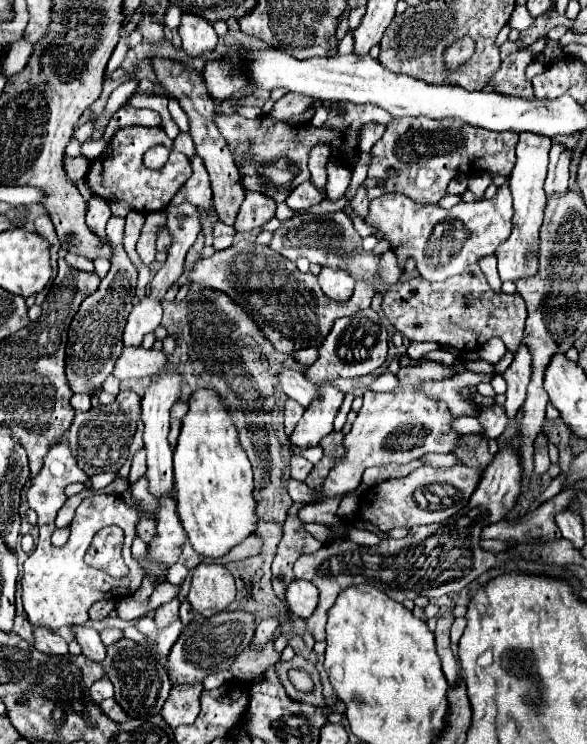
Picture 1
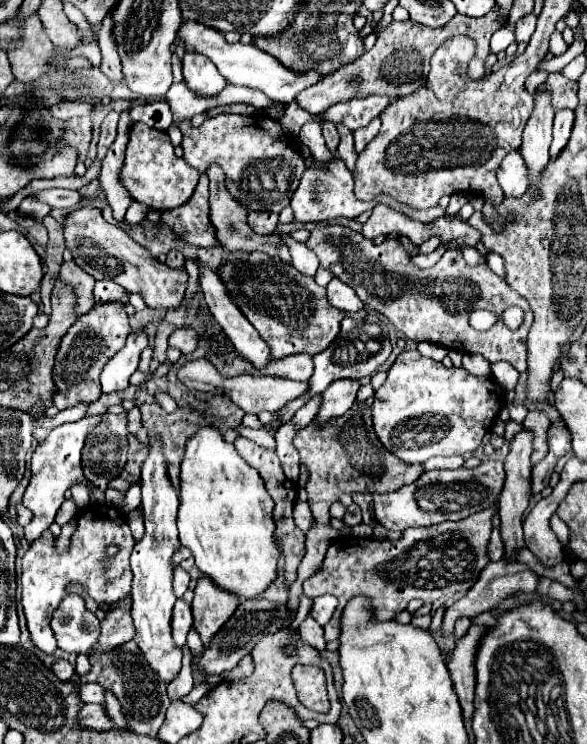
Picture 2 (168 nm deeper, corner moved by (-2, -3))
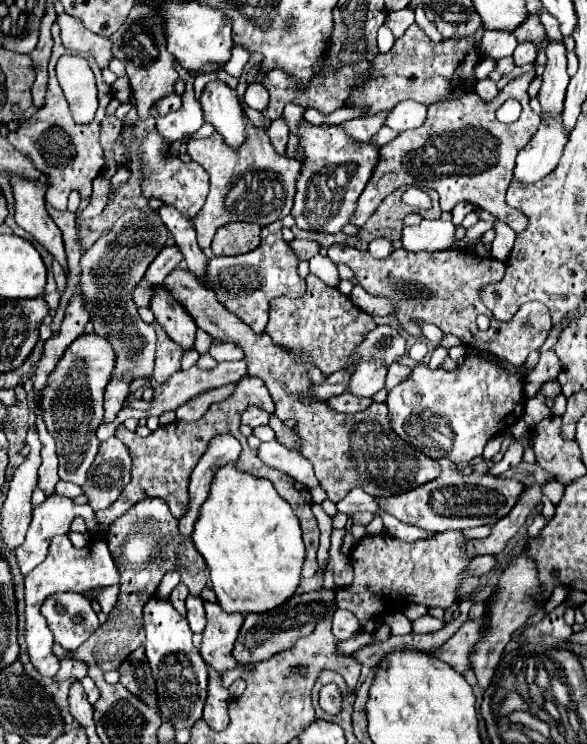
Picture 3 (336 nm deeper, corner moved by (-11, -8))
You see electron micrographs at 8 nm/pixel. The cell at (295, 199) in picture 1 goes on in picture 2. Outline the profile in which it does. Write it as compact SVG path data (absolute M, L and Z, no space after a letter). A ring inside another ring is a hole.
M337 155L333 157L333 161L329 163L313 163L309 169L305 169L305 173L301 175L301 183L291 199L291 209L295 213L295 221L301 223L309 223L309 221L333 221L337 217L345 217L345 219L353 219L369 209L373 209L373 201L363 203L353 195L351 189L351 171L345 167L343 159L339 159Z

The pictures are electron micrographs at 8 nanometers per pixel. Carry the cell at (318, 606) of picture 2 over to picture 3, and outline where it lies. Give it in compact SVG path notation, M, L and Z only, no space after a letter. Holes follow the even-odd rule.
M336 610L332 616L332 634L336 640L348 640L360 628L356 616L350 610Z

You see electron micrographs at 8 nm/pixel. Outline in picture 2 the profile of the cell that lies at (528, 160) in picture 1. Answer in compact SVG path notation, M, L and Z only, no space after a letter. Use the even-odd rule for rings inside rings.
M547 91L535 95L533 113L523 129L523 145L521 153L529 165L529 181L539 181L539 173L543 165L549 161L549 145L551 145L551 127L553 127L553 107Z

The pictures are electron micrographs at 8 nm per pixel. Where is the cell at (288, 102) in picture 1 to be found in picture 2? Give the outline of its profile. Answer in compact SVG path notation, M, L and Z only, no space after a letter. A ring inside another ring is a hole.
M495 7L487 17L467 17L467 15L455 15L447 25L439 29L427 29L425 25L409 21L391 21L377 37L377 43L365 51L357 61L339 67L335 73L323 77L317 85L311 85L309 89L303 89L303 93L297 95L299 107L305 111L319 115L325 113L329 107L337 103L345 103L351 99L363 99L369 95L391 95L391 97L405 97L413 91L417 91L421 85L427 83L429 75L429 59L435 53L435 49L445 43L447 39L455 35L465 35L475 41L475 57L469 61L467 77L469 79L481 79L483 77L483 63L489 55L489 39L499 29L499 23L495 23L495 17L499 13L499 7Z

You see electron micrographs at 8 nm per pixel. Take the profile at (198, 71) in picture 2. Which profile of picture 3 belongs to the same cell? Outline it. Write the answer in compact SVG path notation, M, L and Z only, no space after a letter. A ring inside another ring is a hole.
M212 80L202 90L200 104L206 122L210 122L230 146L240 146L244 142L246 132L242 122L242 108L234 88L220 80Z

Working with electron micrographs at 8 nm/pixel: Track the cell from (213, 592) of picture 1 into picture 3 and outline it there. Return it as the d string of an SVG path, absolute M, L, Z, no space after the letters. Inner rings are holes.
M206 602L204 608L206 608L206 628L200 654L218 674L224 674L226 670L236 666L236 660L232 658L232 648L238 630L244 622L244 616L228 614L216 602Z

